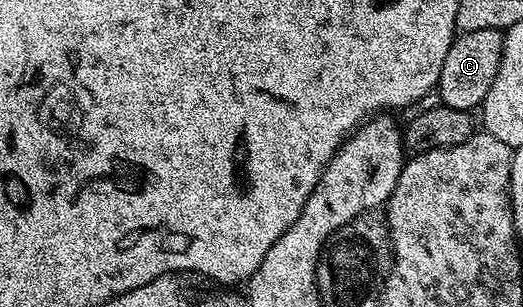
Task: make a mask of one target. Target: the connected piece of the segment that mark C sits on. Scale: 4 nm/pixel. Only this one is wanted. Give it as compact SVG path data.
M477 29L473 33L456 34L445 65L441 65L441 77L437 88L438 102L444 107L474 112L482 108L485 97L497 77L501 65L504 32L497 29Z

